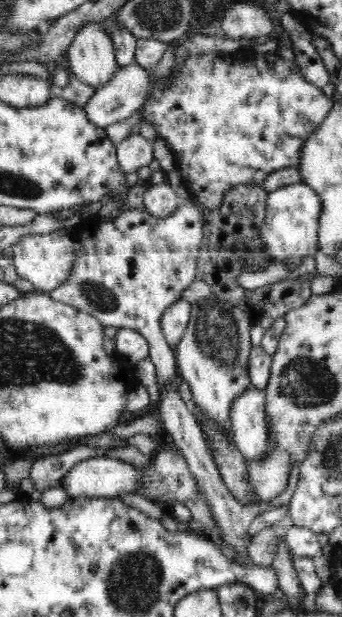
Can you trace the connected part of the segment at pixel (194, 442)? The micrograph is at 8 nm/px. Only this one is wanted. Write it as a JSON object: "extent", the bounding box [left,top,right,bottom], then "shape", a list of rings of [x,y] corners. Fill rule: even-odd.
{"extent":[159,377,299,557],"shape":[[[178,377],[162,388],[164,395],[159,403],[159,415],[162,419],[162,433],[171,438],[173,444],[181,451],[181,455],[185,457],[185,461],[187,461],[187,465],[189,465],[189,471],[193,472],[193,475],[195,475],[197,485],[199,485],[199,489],[201,489],[201,493],[203,493],[206,499],[206,504],[208,504],[211,509],[211,515],[215,517],[215,521],[217,521],[217,525],[219,525],[219,531],[221,531],[221,536],[219,537],[221,537],[221,541],[225,542],[225,544],[229,544],[235,552],[237,551],[240,556],[245,557],[246,546],[251,540],[247,531],[253,519],[265,511],[275,510],[275,508],[288,506],[291,503],[291,498],[293,498],[293,493],[298,482],[299,464],[295,463],[292,466],[291,472],[289,472],[289,484],[287,484],[287,488],[279,494],[280,496],[272,498],[269,501],[256,503],[252,506],[240,504],[226,487],[225,481],[213,460],[203,430],[199,427],[195,415],[191,413],[190,404],[185,404],[181,399],[181,395],[179,395],[179,385],[180,379]]]}

